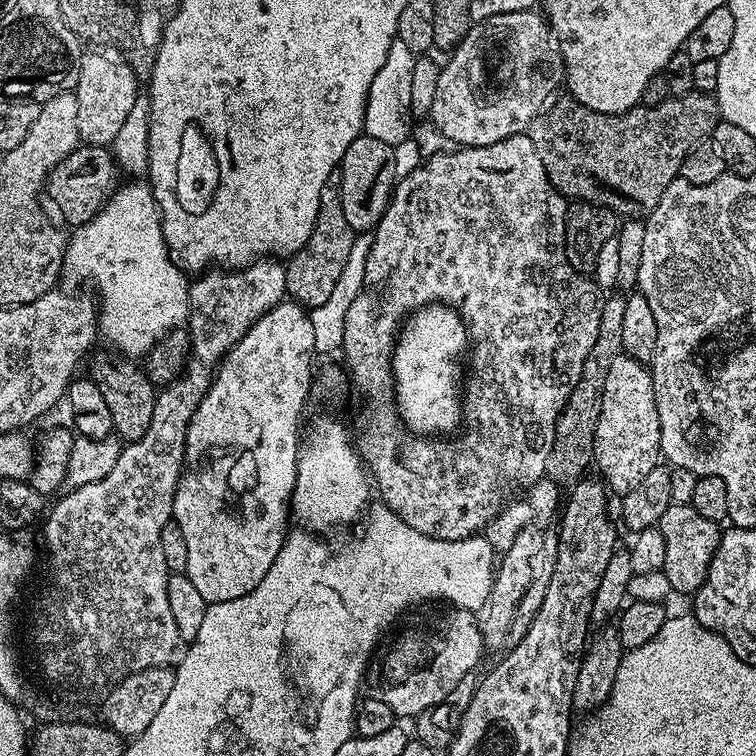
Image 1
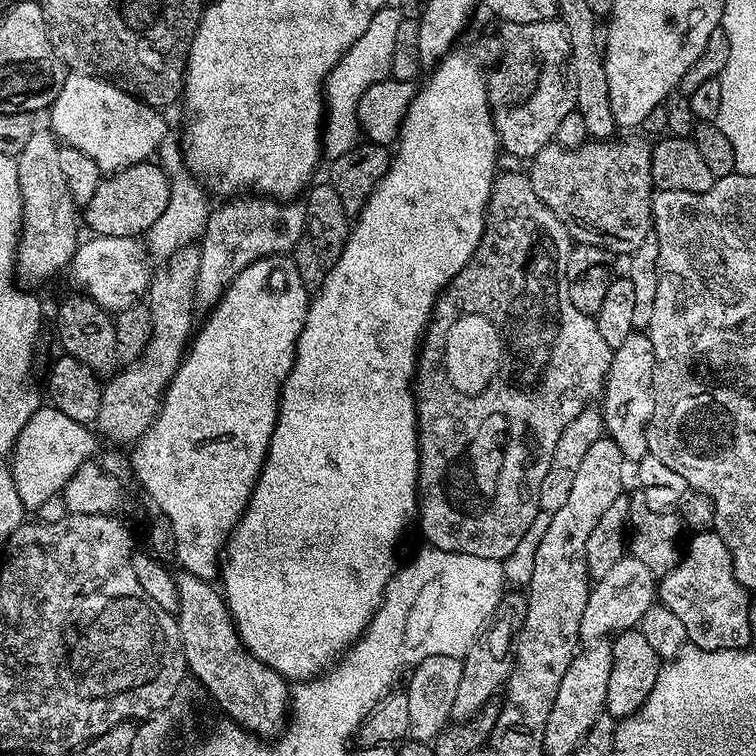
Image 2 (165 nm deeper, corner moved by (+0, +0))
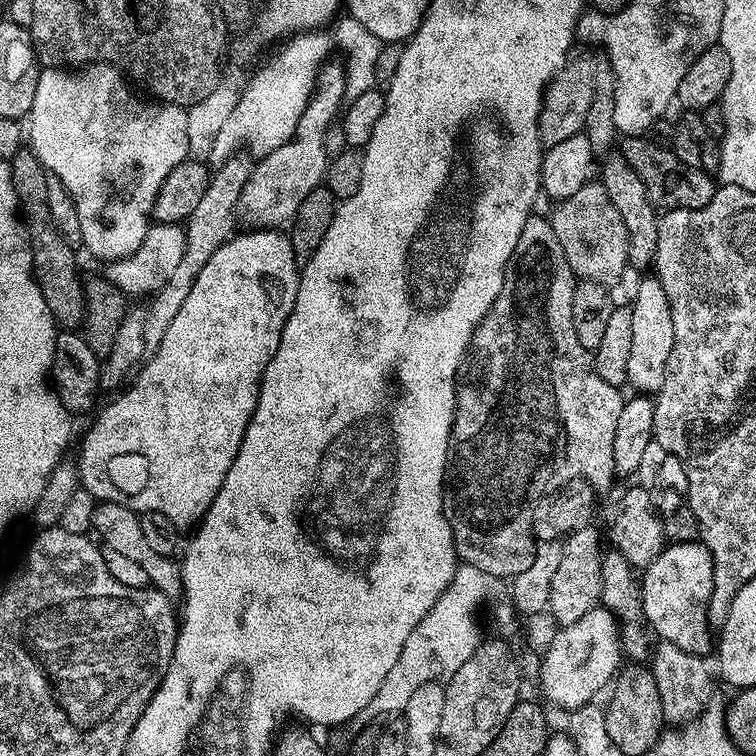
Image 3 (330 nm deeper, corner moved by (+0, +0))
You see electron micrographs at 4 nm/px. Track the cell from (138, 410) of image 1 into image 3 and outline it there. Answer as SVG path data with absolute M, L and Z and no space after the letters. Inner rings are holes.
M28 146L21 147L20 151L12 155L10 167L16 202L20 205L24 231L32 251L32 275L57 325L64 330L79 329L84 319L84 286L82 275L76 269L78 252L68 245L62 234L58 234L58 226L54 226L54 218L50 215L50 201L46 194L46 178L50 173Z

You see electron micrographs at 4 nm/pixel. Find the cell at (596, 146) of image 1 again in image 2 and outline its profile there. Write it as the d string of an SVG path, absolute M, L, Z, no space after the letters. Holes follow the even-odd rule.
M589 139L577 148L564 148L557 142L546 145L542 150L538 150L536 156L531 157L530 165L532 169L527 169L526 175L528 181L534 186L534 194L538 194L538 198L542 198L542 202L546 206L550 206L550 210L554 210L557 218L564 223L568 235L572 237L576 244L593 244L594 246L602 246L607 252L613 254L631 254L634 253L643 242L650 237L650 233L654 228L652 219L652 198L654 195L654 185L652 182L652 149L653 145L647 139L644 140L618 140L612 139Z

